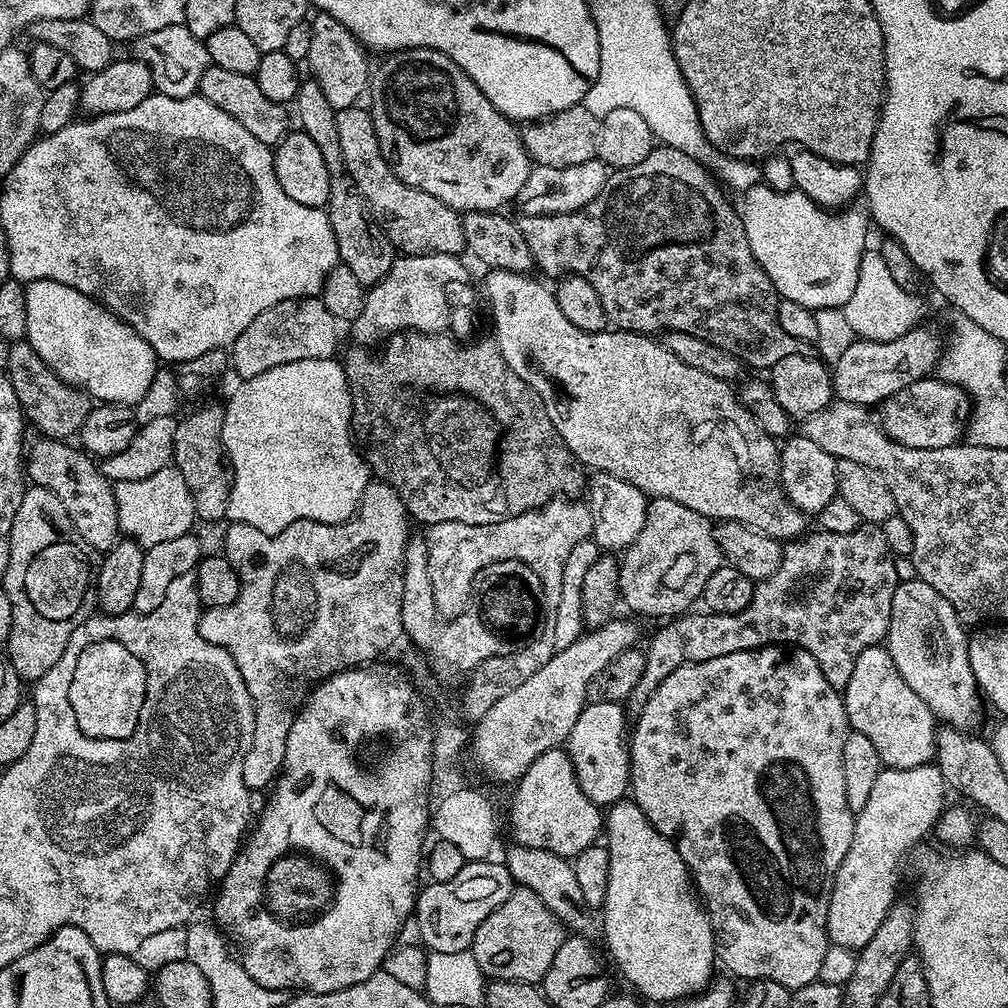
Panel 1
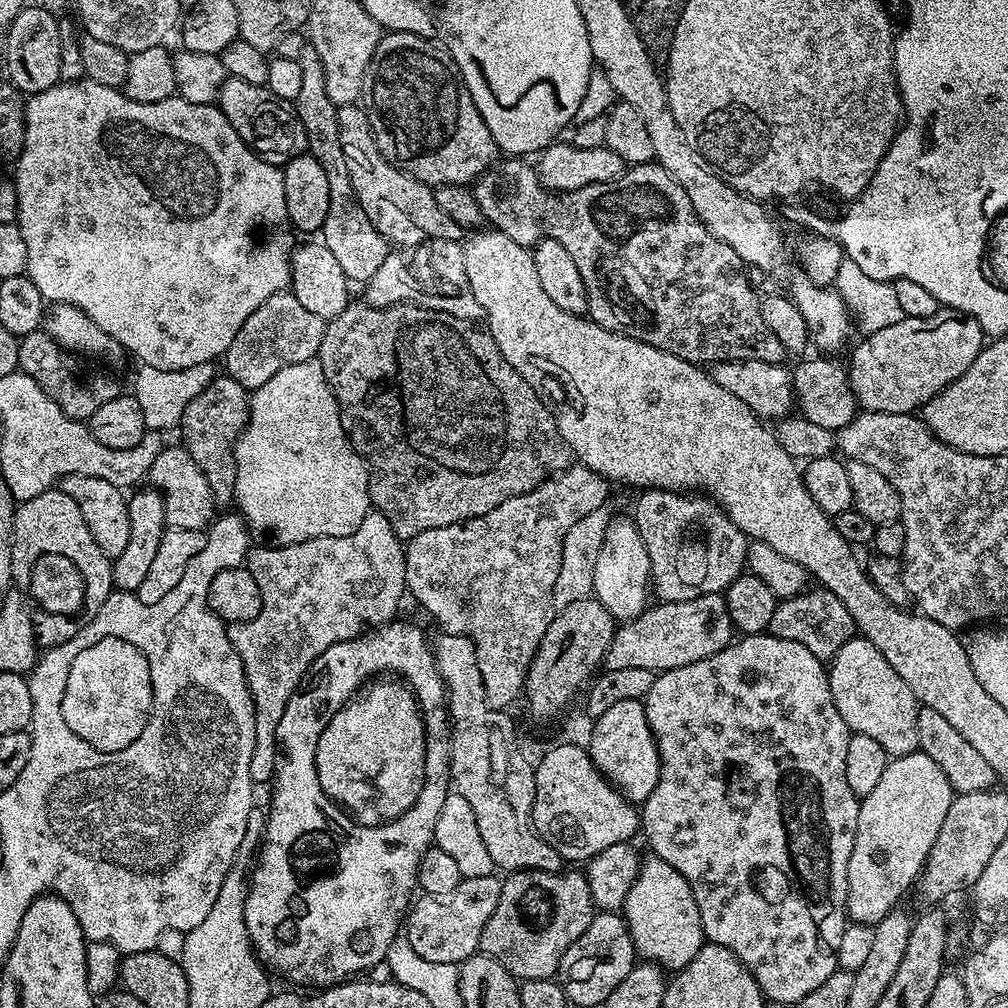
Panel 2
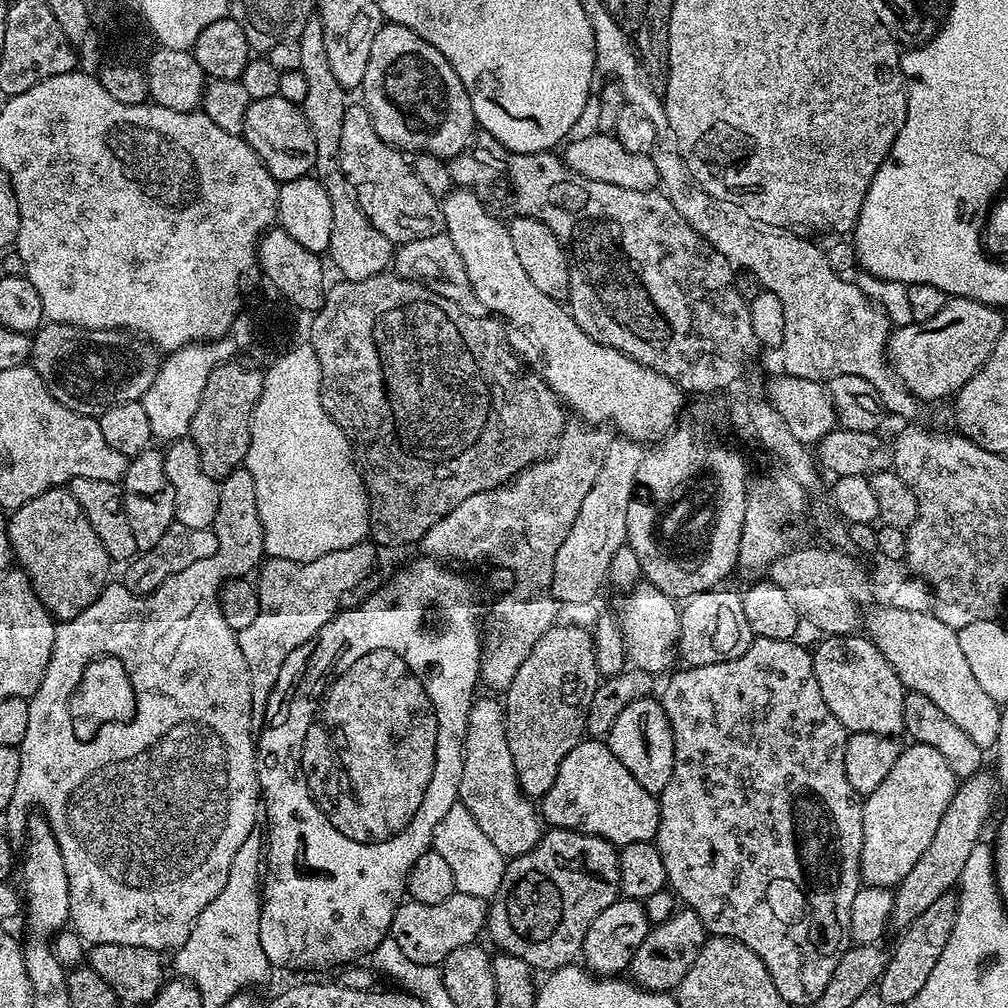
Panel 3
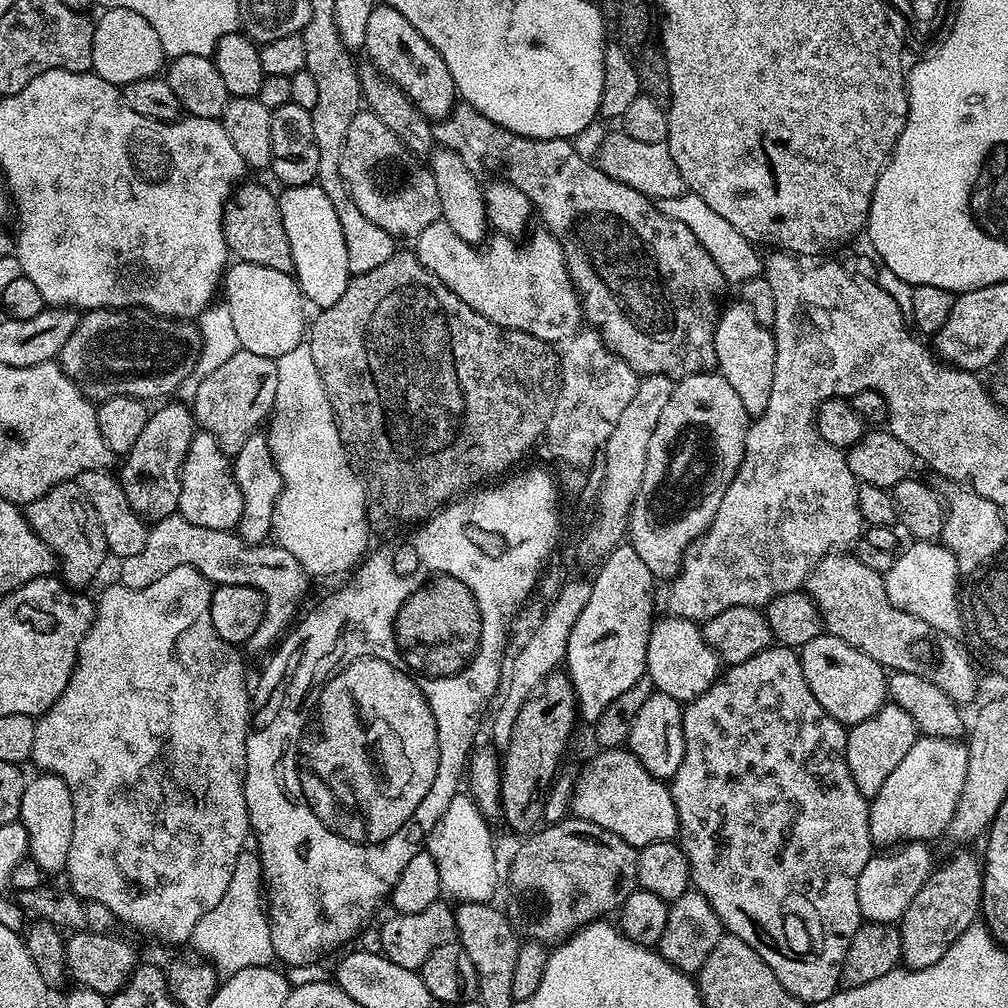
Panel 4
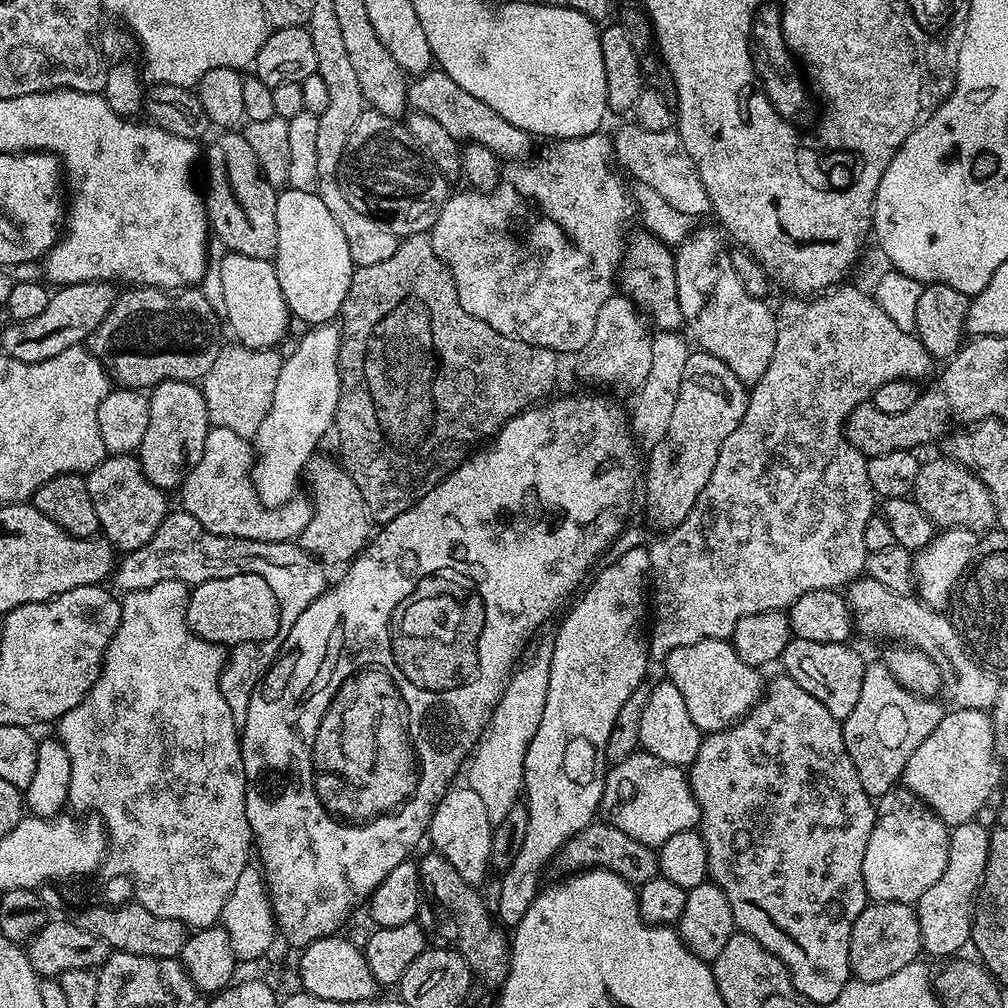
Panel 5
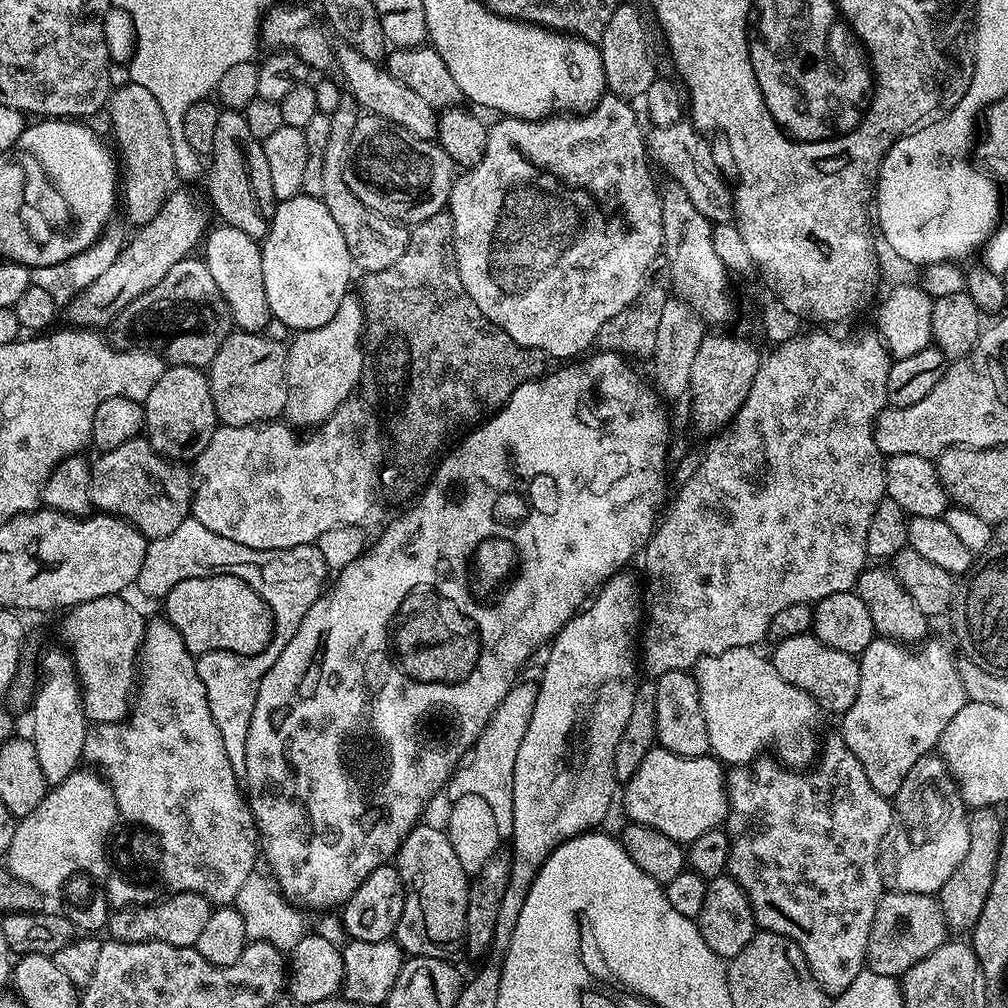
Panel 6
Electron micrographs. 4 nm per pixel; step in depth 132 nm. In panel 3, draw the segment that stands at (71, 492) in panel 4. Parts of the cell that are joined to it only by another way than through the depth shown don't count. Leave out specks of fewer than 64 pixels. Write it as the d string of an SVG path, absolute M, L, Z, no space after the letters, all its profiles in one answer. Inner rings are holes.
M61 486L46 489L42 494L38 494L38 498L30 498L30 502L15 509L9 516L12 517L7 517L6 523L8 545L12 547L12 556L15 563L24 569L44 609L60 622L72 620L78 614L82 614L86 606L90 606L99 598L100 592L110 580L108 551L102 546L98 534L94 534L86 514L82 514L82 506L74 502L67 487Z

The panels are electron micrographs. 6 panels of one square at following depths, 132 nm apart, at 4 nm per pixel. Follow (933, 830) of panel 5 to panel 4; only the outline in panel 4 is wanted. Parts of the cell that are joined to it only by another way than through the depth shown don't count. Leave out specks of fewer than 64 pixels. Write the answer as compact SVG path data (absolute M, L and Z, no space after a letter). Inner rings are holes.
M904 842L889 847L881 854L874 854L866 862L862 874L858 874L858 910L870 924L896 924L904 917L906 906L914 902L914 894L922 890L928 876L934 870L932 852L927 843Z

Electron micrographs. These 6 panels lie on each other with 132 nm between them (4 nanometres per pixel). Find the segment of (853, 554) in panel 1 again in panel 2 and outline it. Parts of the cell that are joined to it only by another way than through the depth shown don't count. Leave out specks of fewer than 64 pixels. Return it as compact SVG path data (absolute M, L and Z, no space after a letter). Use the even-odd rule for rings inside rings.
M816 586L798 596L781 599L774 610L774 618L770 618L768 623L768 632L790 642L798 642L806 646L806 650L810 650L814 658L831 662L834 654L842 650L844 643L852 639L856 632L856 623L850 618L850 610L846 610L846 606L842 606L842 602L834 598L834 594Z

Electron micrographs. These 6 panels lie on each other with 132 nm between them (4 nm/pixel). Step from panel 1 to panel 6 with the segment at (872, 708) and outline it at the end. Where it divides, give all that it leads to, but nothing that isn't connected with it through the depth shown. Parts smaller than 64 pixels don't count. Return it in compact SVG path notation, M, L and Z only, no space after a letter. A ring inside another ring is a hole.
M811 634L786 638L773 648L776 649L770 652L770 659L774 670L778 670L778 674L786 682L810 694L810 698L814 698L816 705L825 713L843 714L850 710L850 706L854 706L860 681L860 662L857 657L842 650L830 650L830 646L826 646L817 636Z

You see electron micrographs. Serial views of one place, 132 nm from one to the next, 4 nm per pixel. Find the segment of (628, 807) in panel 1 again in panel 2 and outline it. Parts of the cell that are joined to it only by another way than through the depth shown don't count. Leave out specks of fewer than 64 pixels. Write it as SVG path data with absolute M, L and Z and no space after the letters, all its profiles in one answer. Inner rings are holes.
M649 855L641 863L638 878L634 886L630 886L630 894L626 894L622 915L628 924L637 957L659 964L665 970L687 966L706 942L698 902L694 890L690 890L690 882L686 882L670 862L662 862L662 858L657 856Z

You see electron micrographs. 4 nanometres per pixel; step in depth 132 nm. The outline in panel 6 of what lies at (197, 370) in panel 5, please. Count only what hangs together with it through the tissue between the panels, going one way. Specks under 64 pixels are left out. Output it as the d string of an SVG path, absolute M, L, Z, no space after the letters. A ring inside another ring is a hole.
M189 258L178 262L158 286L138 294L112 319L111 343L117 348L146 348L161 353L169 365L185 364L204 370L212 363L214 354L234 331L230 306L205 261Z

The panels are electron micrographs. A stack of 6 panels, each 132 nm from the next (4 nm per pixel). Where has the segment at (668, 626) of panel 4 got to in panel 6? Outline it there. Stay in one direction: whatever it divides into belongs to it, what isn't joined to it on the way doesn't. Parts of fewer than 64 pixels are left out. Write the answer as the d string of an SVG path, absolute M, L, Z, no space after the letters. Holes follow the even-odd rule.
M755 647L726 650L717 656L703 656L694 665L696 689L700 695L700 710L704 715L711 755L724 766L748 766L761 754L767 753L764 751L780 736L779 763L792 770L807 769L818 752L816 731L820 728L822 710L816 705L814 698L810 698L810 694L786 682L778 674L778 670L774 670L767 655L759 656L756 651Z

